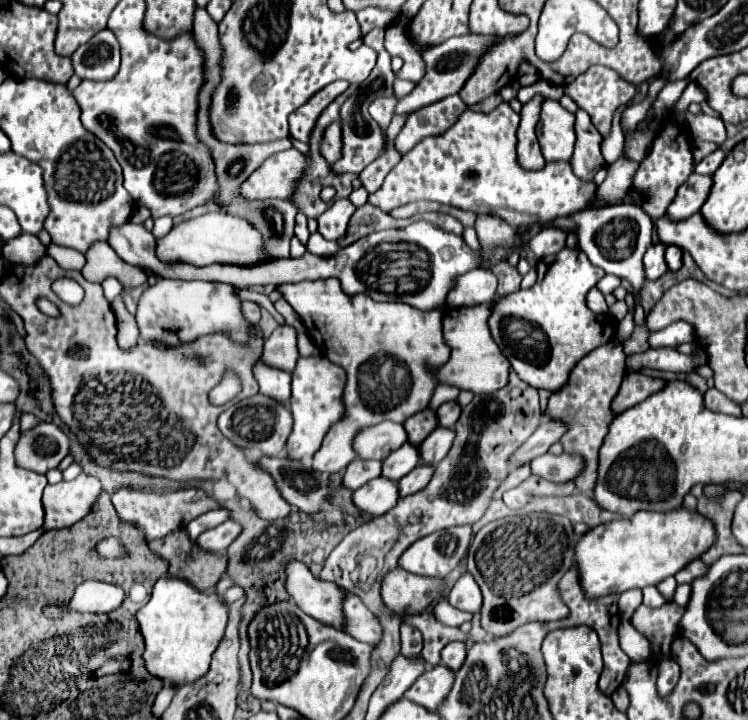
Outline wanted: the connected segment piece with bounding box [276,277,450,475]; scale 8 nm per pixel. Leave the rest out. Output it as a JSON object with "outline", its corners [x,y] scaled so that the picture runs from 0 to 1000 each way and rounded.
{"outline":[[[452,388],[380,393],[369,399],[377,413],[404,443],[409,465],[433,496],[455,507],[465,518],[460,540],[463,579],[452,585],[428,626],[417,638],[417,649],[430,657],[455,657],[476,638],[471,610],[484,593],[495,593],[513,582],[537,582],[537,588],[570,568],[583,526],[572,521],[570,507],[591,507],[602,496],[602,482],[591,471],[591,429],[561,432],[543,421],[508,421],[492,410],[463,410]]]}

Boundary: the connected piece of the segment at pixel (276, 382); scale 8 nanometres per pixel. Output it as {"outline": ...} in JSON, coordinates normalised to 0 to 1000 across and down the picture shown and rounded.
{"outline":[[[342,504],[340,524],[348,535],[350,549],[358,549],[361,554],[369,554],[372,560],[385,560],[388,546],[390,546],[390,521],[388,518],[356,510],[353,504]]]}

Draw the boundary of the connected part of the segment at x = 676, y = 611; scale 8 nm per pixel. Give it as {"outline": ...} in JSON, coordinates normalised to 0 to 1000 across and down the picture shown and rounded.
{"outline":[[[893,835],[877,846],[857,839],[848,851],[845,867],[869,890],[869,915],[874,921],[898,913],[898,890],[909,885],[912,854],[914,843],[904,840],[901,835]]]}

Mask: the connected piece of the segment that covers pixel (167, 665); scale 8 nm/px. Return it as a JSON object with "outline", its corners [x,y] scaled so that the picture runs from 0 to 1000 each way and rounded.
{"outline":[[[217,801],[209,807],[201,835],[182,851],[193,885],[193,929],[211,938],[219,954],[259,949],[278,932],[281,913],[299,882],[305,849],[291,826],[275,826],[243,804]]]}

